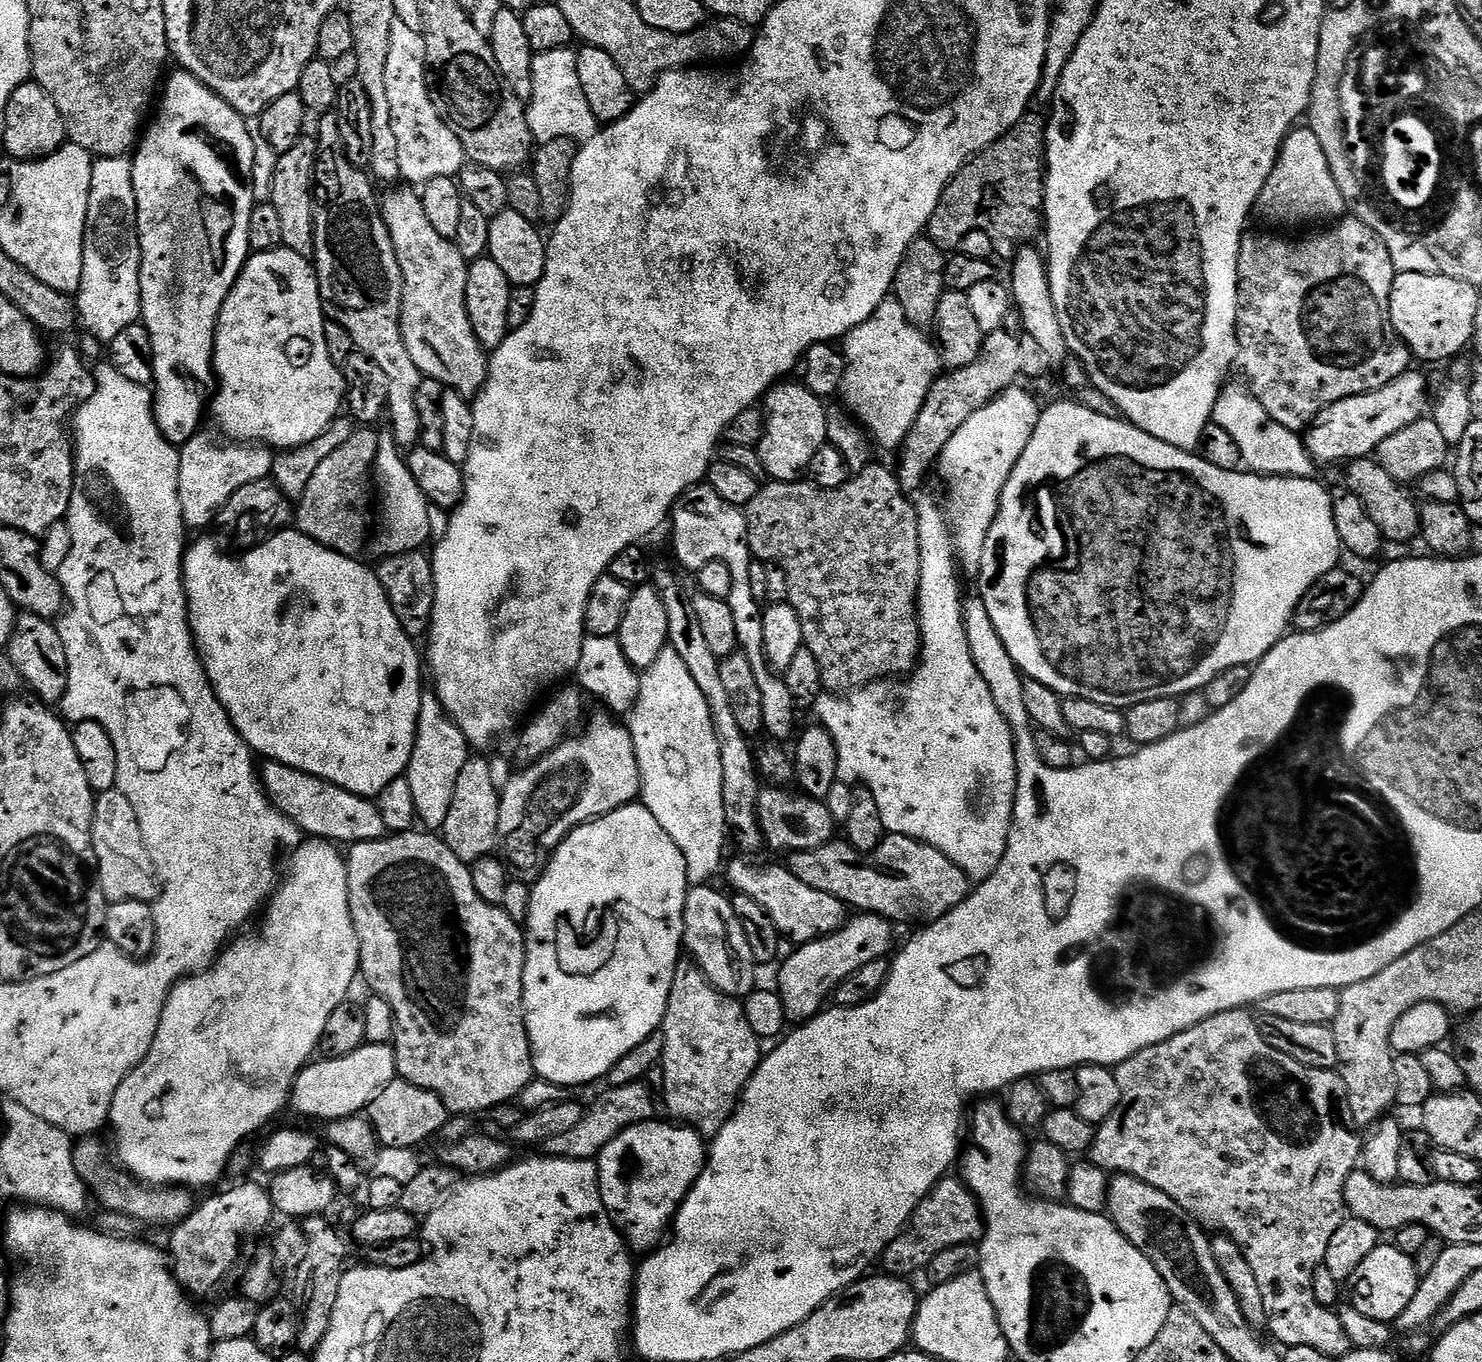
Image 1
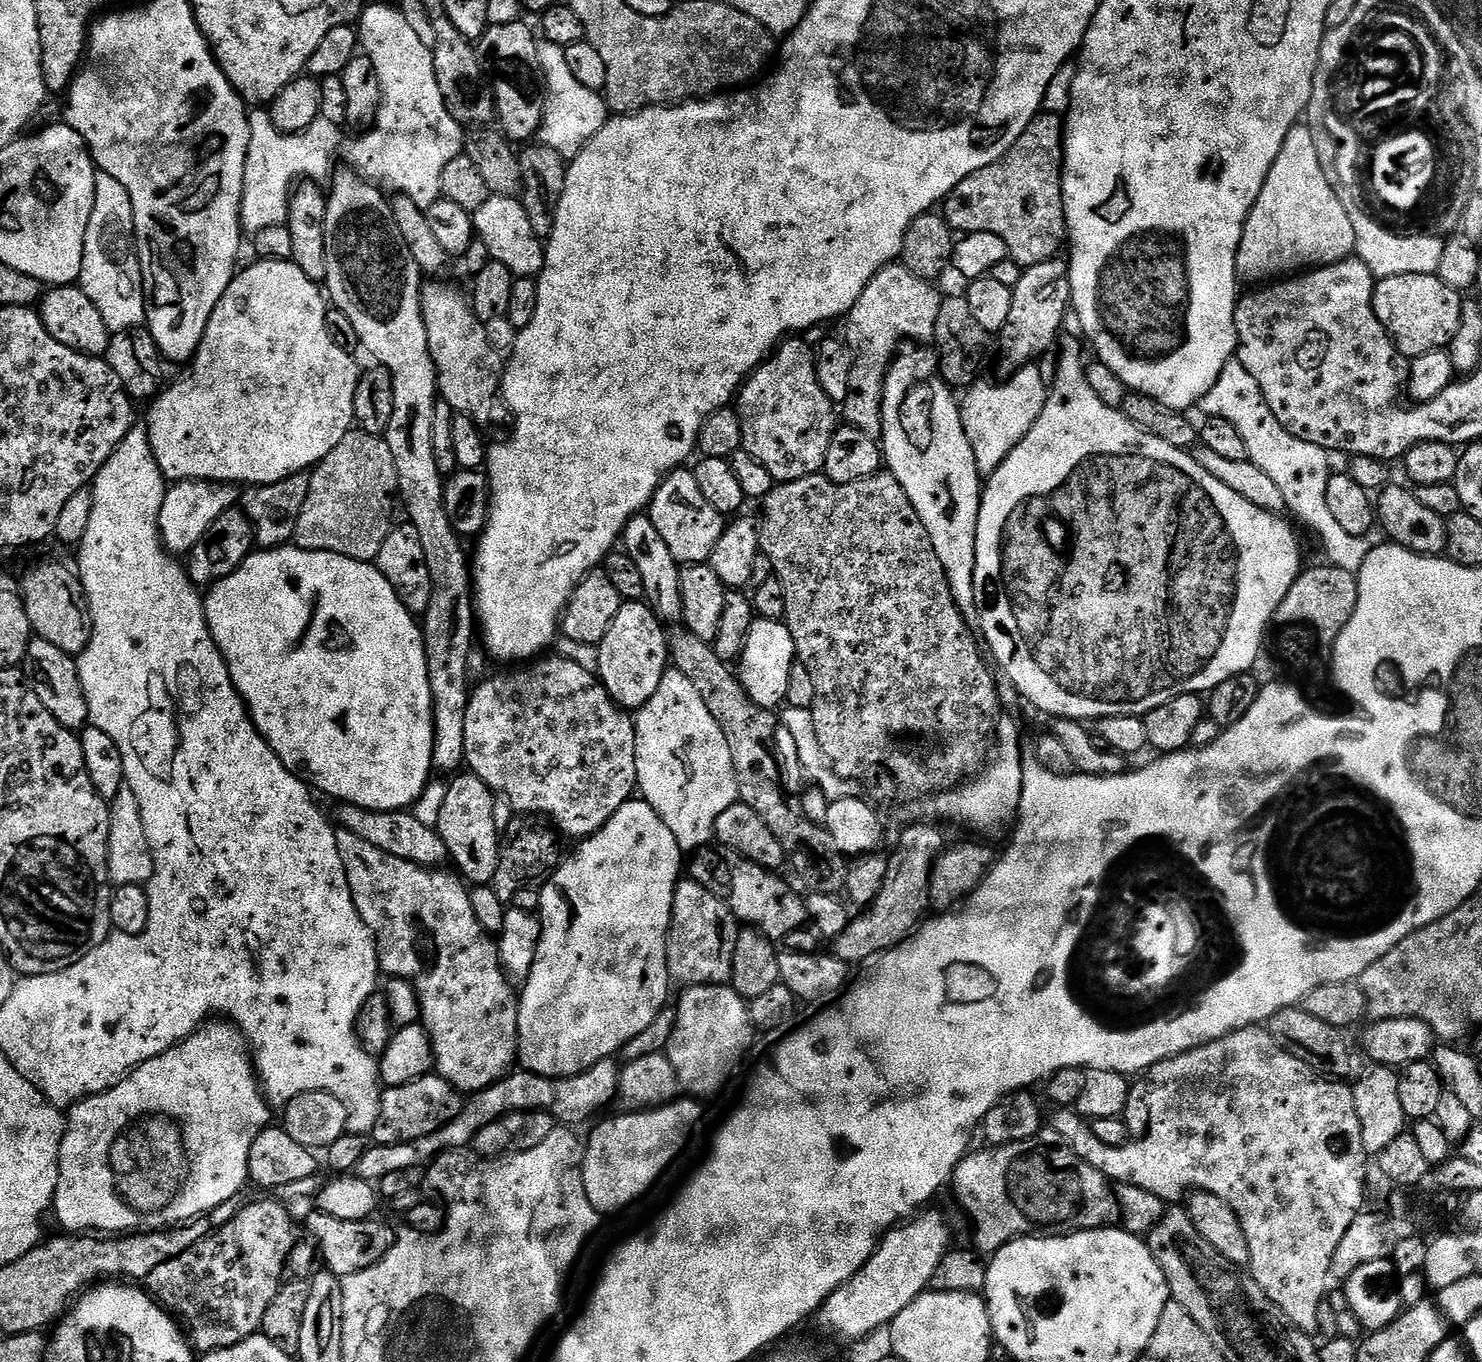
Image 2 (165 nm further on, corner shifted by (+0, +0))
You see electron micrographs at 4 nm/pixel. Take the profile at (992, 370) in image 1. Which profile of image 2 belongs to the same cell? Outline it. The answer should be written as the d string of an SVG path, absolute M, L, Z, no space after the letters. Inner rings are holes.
M1057 258L1023 269L1018 278L1018 286L1011 290L1010 318L1006 318L1006 326L998 333L1000 352L1004 355L1000 360L1000 368L1004 374L1017 372L1025 365L1039 361L1044 356L1043 352L1050 351L1057 343L1056 328L1060 330L1065 327L1065 316L1072 298L1068 286L1067 263Z

